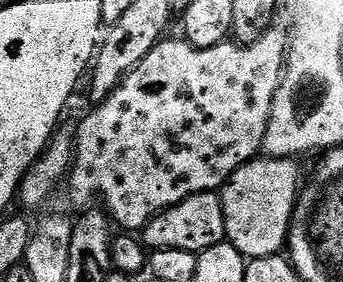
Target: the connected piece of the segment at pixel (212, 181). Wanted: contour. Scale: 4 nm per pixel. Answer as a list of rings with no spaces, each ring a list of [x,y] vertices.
[[[273,24],[272,28],[266,30],[260,39],[249,45],[242,45],[238,41],[229,39],[218,43],[214,47],[199,49],[183,39],[177,39],[177,41],[162,39],[159,41],[150,51],[150,55],[146,55],[146,59],[142,59],[142,63],[138,63],[138,67],[134,67],[134,71],[130,71],[130,75],[126,75],[120,81],[118,88],[105,101],[101,101],[95,107],[92,107],[96,109],[90,110],[81,119],[80,126],[75,126],[76,158],[72,161],[72,171],[66,181],[66,185],[72,188],[73,203],[84,205],[80,207],[88,207],[96,203],[96,200],[101,197],[105,205],[103,205],[103,208],[106,210],[109,218],[121,230],[140,231],[152,218],[159,215],[162,211],[182,203],[182,199],[186,199],[192,193],[210,193],[223,190],[228,180],[247,161],[255,161],[258,154],[263,150],[266,131],[270,123],[270,111],[280,86],[280,80],[284,74],[284,63],[290,48],[289,26],[286,27],[280,24]]]

